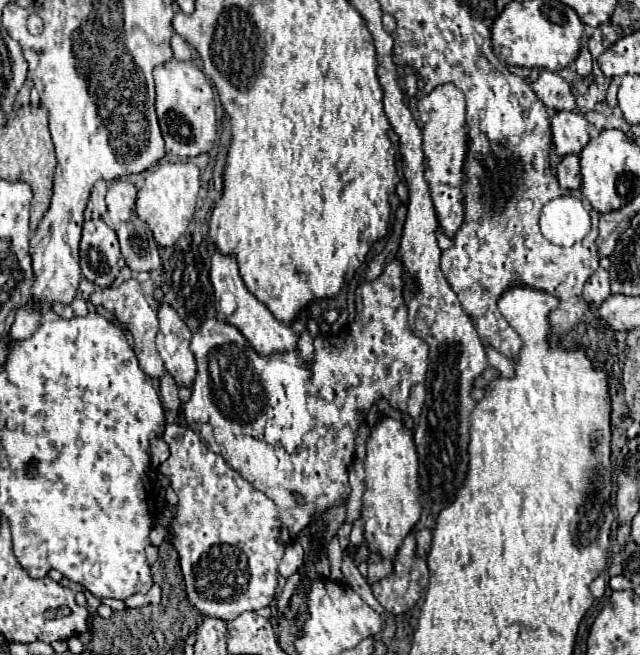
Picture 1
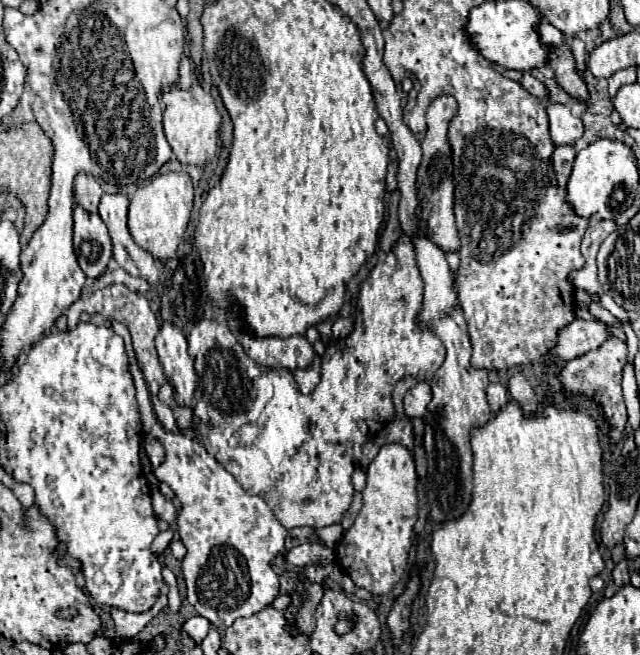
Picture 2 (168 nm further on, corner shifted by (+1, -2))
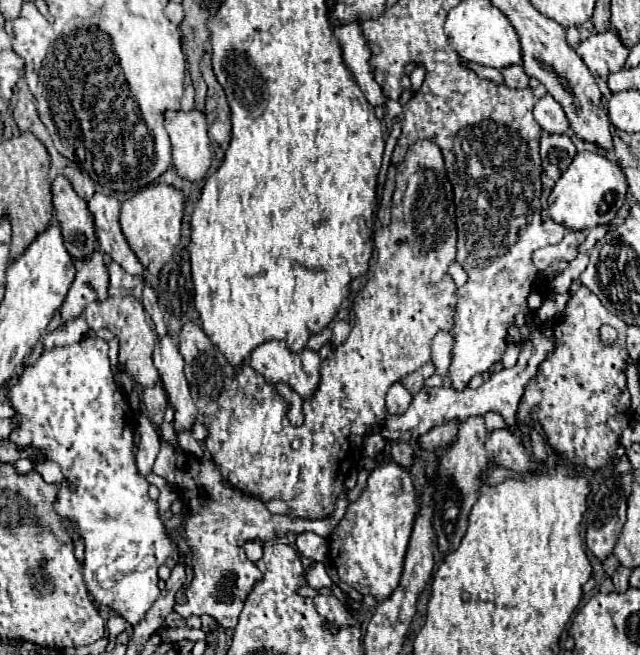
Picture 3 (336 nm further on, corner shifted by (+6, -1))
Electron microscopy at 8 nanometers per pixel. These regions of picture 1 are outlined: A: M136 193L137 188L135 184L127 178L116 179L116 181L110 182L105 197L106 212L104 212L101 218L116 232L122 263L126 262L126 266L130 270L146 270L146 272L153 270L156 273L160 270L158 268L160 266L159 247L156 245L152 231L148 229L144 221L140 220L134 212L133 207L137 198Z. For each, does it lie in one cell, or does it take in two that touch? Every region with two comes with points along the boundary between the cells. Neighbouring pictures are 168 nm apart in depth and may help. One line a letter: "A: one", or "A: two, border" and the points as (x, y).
A: one

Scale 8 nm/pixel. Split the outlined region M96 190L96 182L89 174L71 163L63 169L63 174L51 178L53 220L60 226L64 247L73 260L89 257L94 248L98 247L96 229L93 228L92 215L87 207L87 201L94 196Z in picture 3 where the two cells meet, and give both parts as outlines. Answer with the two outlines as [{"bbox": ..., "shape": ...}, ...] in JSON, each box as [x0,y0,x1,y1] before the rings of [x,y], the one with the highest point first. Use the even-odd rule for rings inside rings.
[{"bbox":[63,163,97,202],"shape":[[[70,163],[63,169],[63,174],[70,181],[77,196],[82,197],[86,202],[94,196],[94,192],[97,190],[96,182],[89,177],[89,174],[83,172],[79,166]]]},{"bbox":[51,174,98,260],"shape":[[[64,174],[51,178],[53,220],[60,226],[64,247],[73,260],[85,259],[98,247],[87,202],[77,196]]]}]

